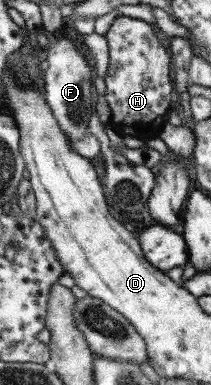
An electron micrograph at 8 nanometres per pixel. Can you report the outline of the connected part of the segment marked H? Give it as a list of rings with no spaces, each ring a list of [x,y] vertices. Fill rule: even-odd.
[[[117,16],[105,35],[109,47],[109,66],[105,77],[105,98],[111,109],[109,124],[112,129],[121,136],[137,137],[144,143],[153,137],[159,137],[159,131],[167,123],[168,114],[173,109],[171,103],[174,82],[171,81],[172,59],[167,54],[167,48],[163,47],[153,31],[153,27],[142,21],[128,16]]]

